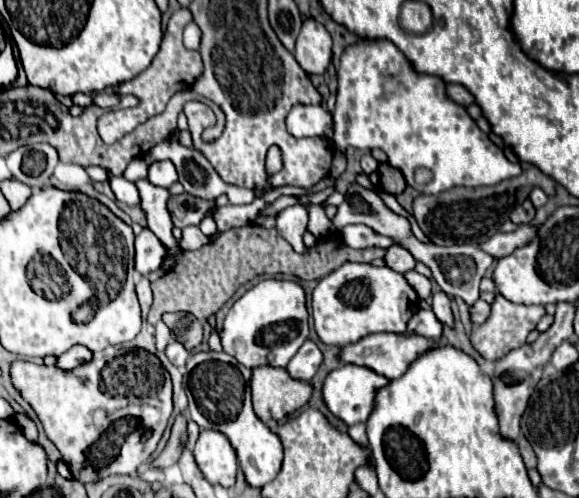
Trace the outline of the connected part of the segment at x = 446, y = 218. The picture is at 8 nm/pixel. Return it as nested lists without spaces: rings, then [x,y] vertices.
[[[532,165],[518,177],[504,179],[490,187],[456,187],[438,195],[420,195],[414,199],[414,219],[436,245],[480,245],[498,231],[516,205],[528,199],[534,187],[544,189],[548,197],[556,193],[556,181]]]

